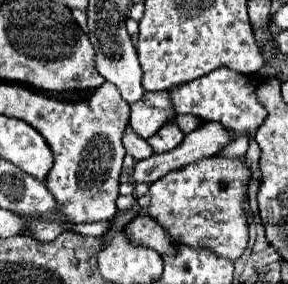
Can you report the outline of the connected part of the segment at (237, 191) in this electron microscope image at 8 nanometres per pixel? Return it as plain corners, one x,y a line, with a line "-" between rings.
200,159
154,181
150,187
152,201
146,213
156,219
174,241
194,249
208,247
222,257
238,259
248,245
248,225
242,209
248,179
250,171
244,159

